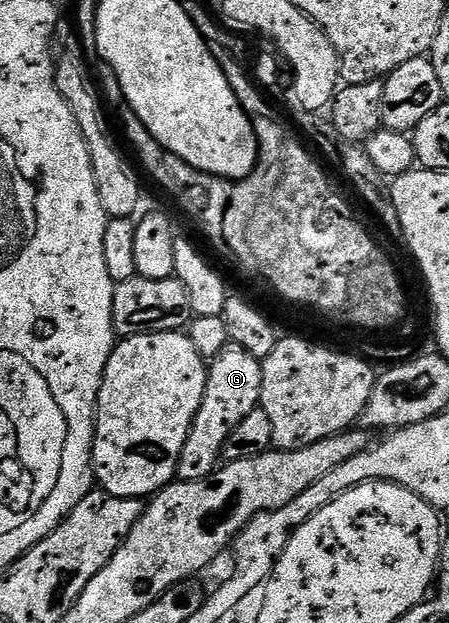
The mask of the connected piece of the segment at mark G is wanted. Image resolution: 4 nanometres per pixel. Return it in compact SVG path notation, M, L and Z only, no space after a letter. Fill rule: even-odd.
M229 343L208 365L209 377L203 390L203 402L193 419L187 442L183 442L183 454L179 454L176 479L183 482L199 482L213 475L222 463L227 438L261 403L263 370L261 360L245 352L243 346Z

